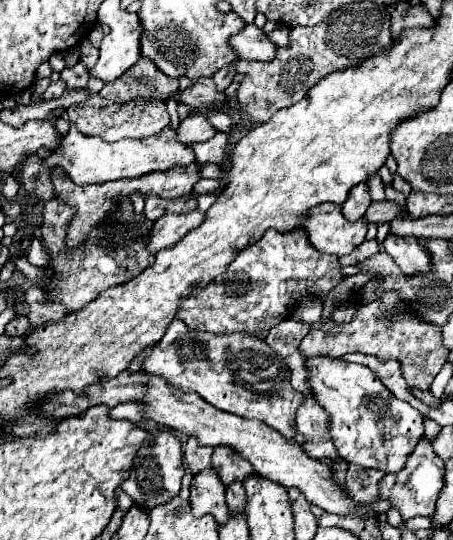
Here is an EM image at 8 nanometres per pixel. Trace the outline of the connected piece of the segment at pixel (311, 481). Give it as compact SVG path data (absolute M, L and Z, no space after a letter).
M124 370L122 374L118 374L112 380L102 380L98 384L88 386L86 394L76 396L74 392L66 392L58 398L48 398L46 402L42 402L38 406L36 414L44 414L44 416L52 416L52 418L68 418L72 414L86 412L88 408L98 406L98 404L106 404L112 408L122 402L144 402L146 418L152 418L160 426L198 436L198 442L202 442L204 446L232 446L234 450L238 450L238 454L242 454L254 466L256 474L260 474L272 482L280 482L286 488L294 486L294 488L302 490L310 504L316 504L330 514L342 514L342 516L374 514L368 508L368 504L354 502L350 498L350 494L334 482L334 470L330 464L310 458L298 442L286 442L286 438L282 438L282 434L278 434L274 428L266 426L264 422L254 422L254 420L238 418L234 414L226 414L222 410L214 410L214 406L210 406L208 402L198 398L198 394L194 394L194 392L182 394L182 392L170 388L166 380L146 374L146 372L132 374L132 372Z

